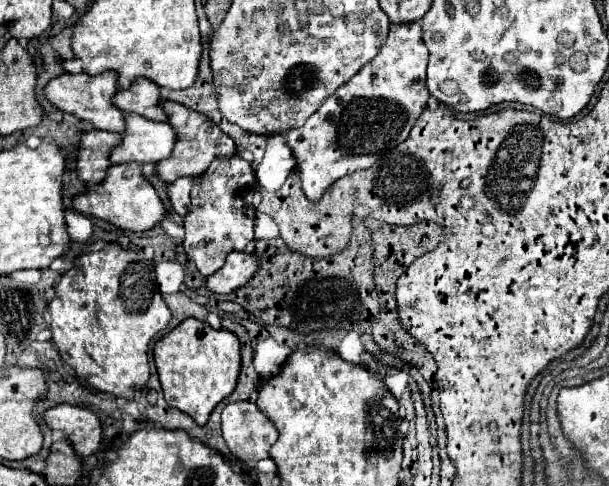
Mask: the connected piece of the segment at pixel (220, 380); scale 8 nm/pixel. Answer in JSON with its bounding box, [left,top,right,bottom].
[153,318,241,426]

